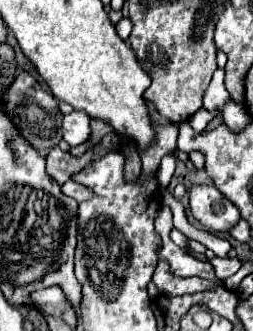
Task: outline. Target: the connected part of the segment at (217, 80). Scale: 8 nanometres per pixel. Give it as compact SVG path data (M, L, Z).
M219 68L217 72L221 72L221 74L215 74L211 78L209 88L205 90L203 108L219 108L219 110L223 110L223 104L231 98L229 92L227 92L227 88L225 88L225 84L223 84L223 70Z

